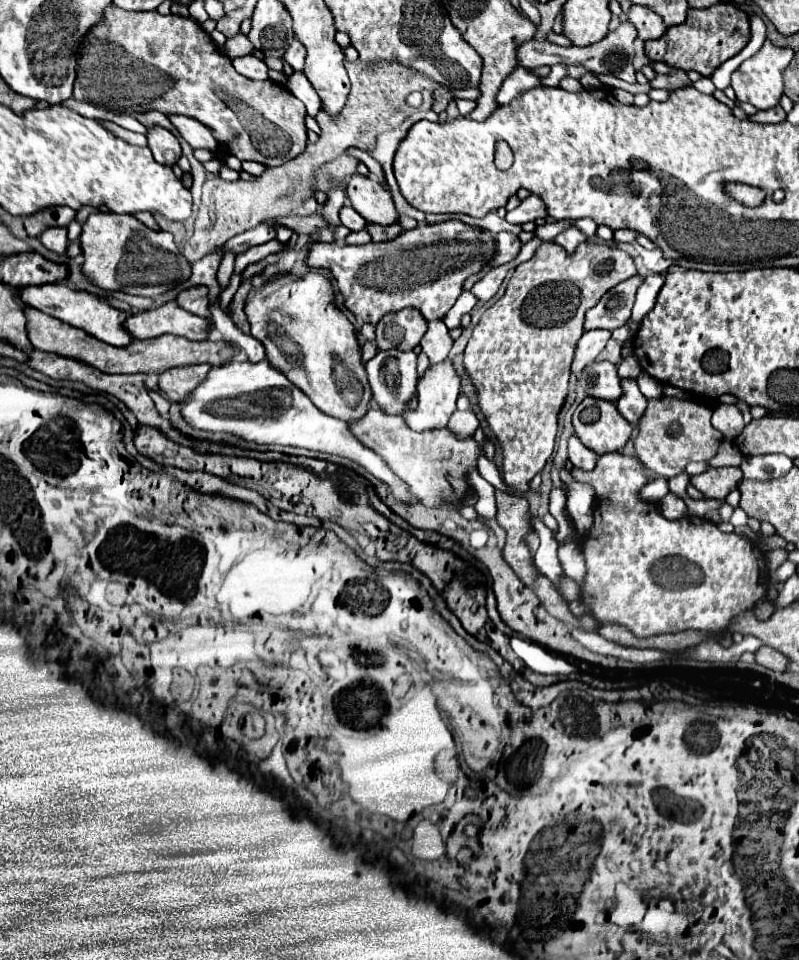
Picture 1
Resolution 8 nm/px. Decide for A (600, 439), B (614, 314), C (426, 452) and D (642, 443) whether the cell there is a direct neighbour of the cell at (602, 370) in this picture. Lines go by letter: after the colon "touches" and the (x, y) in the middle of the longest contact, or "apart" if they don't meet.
A: touches (601, 398)
B: apart
C: apart
D: apart

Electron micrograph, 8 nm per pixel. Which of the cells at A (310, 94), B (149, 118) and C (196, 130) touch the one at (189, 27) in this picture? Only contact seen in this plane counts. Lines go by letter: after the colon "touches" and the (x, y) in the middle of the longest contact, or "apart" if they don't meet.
A: touches (297, 98)
B: touches (151, 109)
C: touches (202, 122)

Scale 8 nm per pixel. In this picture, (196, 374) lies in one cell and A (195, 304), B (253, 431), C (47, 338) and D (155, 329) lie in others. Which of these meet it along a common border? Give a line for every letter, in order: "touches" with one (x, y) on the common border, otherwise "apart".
A: apart
B: touches (198, 385)
C: touches (186, 365)
D: apart

